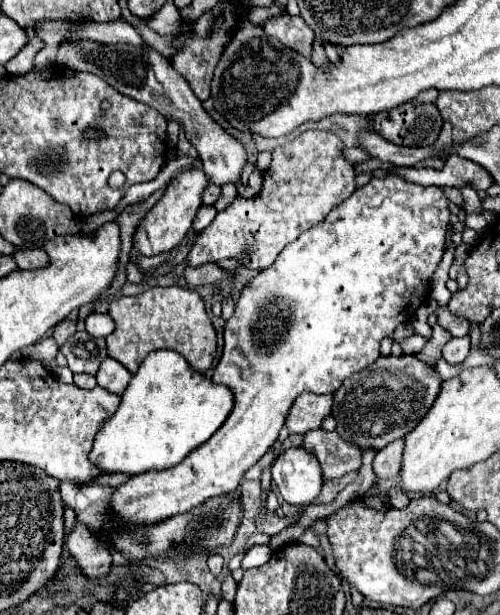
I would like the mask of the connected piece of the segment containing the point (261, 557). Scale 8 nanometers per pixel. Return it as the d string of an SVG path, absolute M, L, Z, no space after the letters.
M261 544L261 546L253 546L245 558L243 558L243 568L253 568L253 566L263 566L267 560L271 558L271 548L267 544Z

